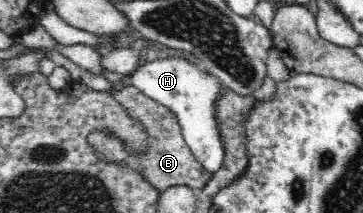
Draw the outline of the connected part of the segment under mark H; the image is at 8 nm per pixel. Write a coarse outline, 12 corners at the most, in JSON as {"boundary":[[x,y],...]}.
{"boundary":[[193,56],[138,66],[129,84],[176,114],[206,171],[225,145],[226,87]]}

